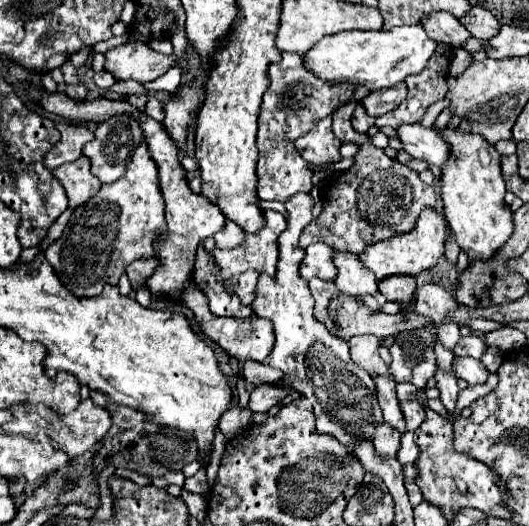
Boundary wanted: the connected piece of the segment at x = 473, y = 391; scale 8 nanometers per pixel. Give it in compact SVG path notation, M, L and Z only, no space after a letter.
M493 372L493 374L489 376L489 380L487 380L483 386L469 386L469 388L461 390L459 404L457 404L457 416L459 416L459 414L461 414L461 410L463 410L465 406L469 406L473 400L477 400L477 398L487 396L489 392L493 392L493 390L495 390L495 386L497 386L497 382L499 382L499 374L497 374L497 372Z

